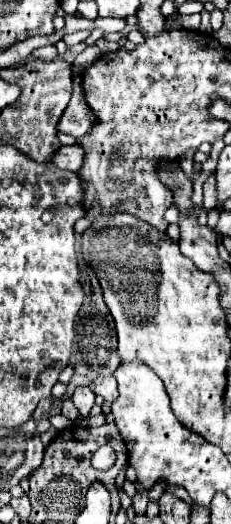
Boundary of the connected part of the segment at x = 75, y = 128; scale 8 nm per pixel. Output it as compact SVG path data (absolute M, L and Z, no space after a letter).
M73 83L71 102L67 110L63 112L59 120L59 130L65 134L71 134L73 138L83 138L93 126L95 126L95 116L91 108L87 108L87 102L83 100L84 91L80 84Z

